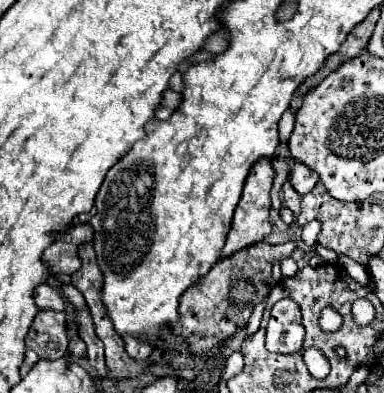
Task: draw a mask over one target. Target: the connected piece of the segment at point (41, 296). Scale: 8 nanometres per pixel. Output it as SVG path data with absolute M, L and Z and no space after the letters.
M47 283L39 285L33 293L35 301L37 301L37 307L39 309L53 309L53 311L65 311L65 299L53 289L49 287Z

